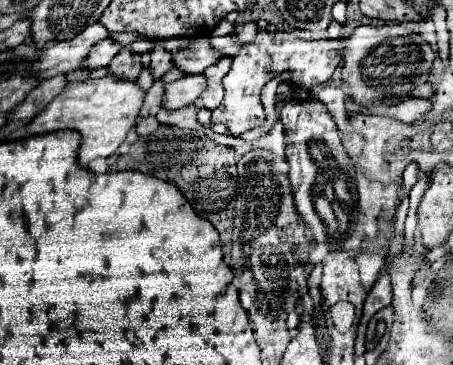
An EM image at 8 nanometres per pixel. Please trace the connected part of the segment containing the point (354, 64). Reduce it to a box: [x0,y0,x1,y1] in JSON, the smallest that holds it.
[210,26,436,134]

